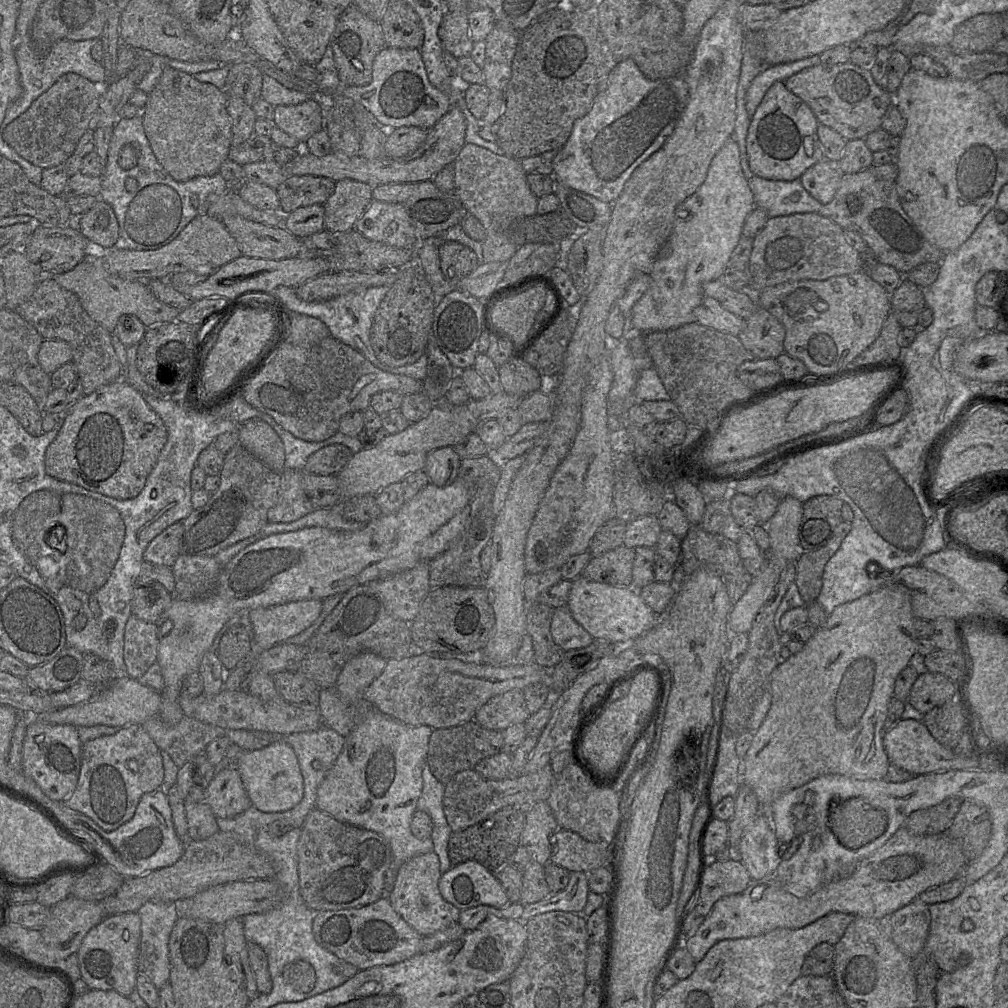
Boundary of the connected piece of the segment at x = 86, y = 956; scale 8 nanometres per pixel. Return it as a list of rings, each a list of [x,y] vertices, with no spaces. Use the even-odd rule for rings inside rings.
[[[137,912],[106,916],[82,940],[77,951],[81,978],[89,989],[115,990],[129,997],[136,987],[141,919]]]

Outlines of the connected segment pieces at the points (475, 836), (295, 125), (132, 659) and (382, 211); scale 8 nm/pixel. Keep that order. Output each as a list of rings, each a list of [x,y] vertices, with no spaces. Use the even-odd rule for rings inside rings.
[[[507,806],[462,831],[452,831],[448,841],[450,862],[454,866],[468,860],[474,860],[491,872],[495,872],[509,863],[509,859],[521,844],[524,826],[525,814],[520,811],[519,807]]]
[[[309,98],[296,105],[275,106],[272,121],[303,145],[310,136],[324,129],[323,104],[317,98]]]
[[[132,614],[124,633],[123,656],[128,676],[139,679],[157,662],[158,645],[157,623],[144,621]]]
[[[373,199],[363,215],[356,221],[354,229],[370,240],[401,249],[414,249],[415,257],[415,248],[419,244],[418,235],[409,216],[406,213],[406,210],[400,204],[387,203]]]

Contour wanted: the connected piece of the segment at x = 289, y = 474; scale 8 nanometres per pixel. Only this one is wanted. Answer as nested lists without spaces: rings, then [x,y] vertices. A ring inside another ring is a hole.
[[[285,469],[281,473],[279,498],[268,512],[270,523],[289,523],[314,510],[302,488],[303,471]]]

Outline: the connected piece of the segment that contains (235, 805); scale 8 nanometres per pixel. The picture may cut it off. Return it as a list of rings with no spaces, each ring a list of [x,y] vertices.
[[[235,764],[218,771],[205,792],[205,801],[217,818],[233,818],[252,805]]]

